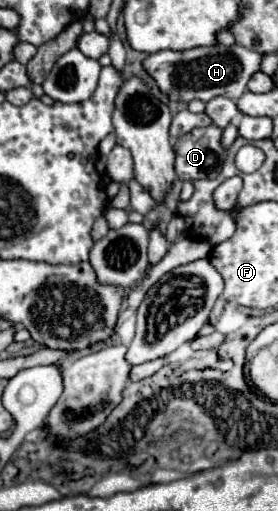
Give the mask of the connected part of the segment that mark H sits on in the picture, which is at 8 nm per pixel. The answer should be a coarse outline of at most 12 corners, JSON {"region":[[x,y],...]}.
{"region":[[241,45],[157,51],[169,101],[237,101],[261,57]]}

